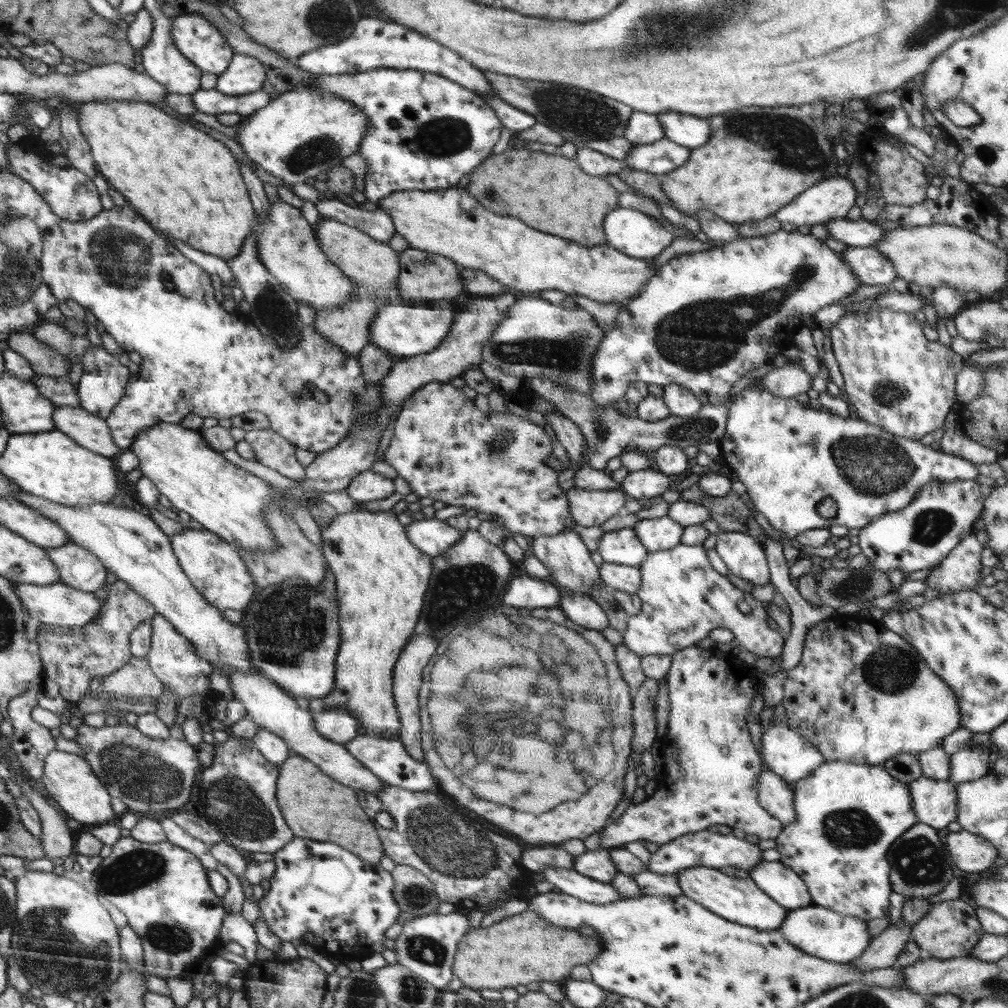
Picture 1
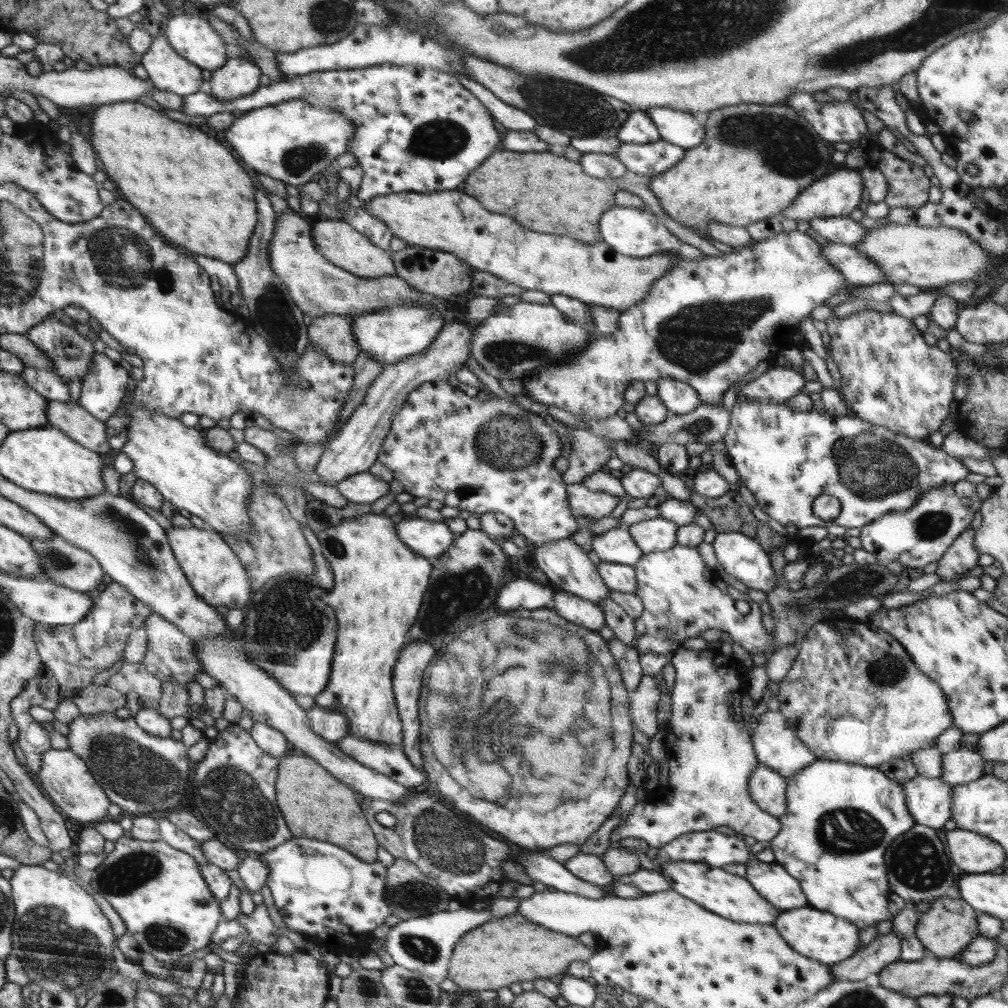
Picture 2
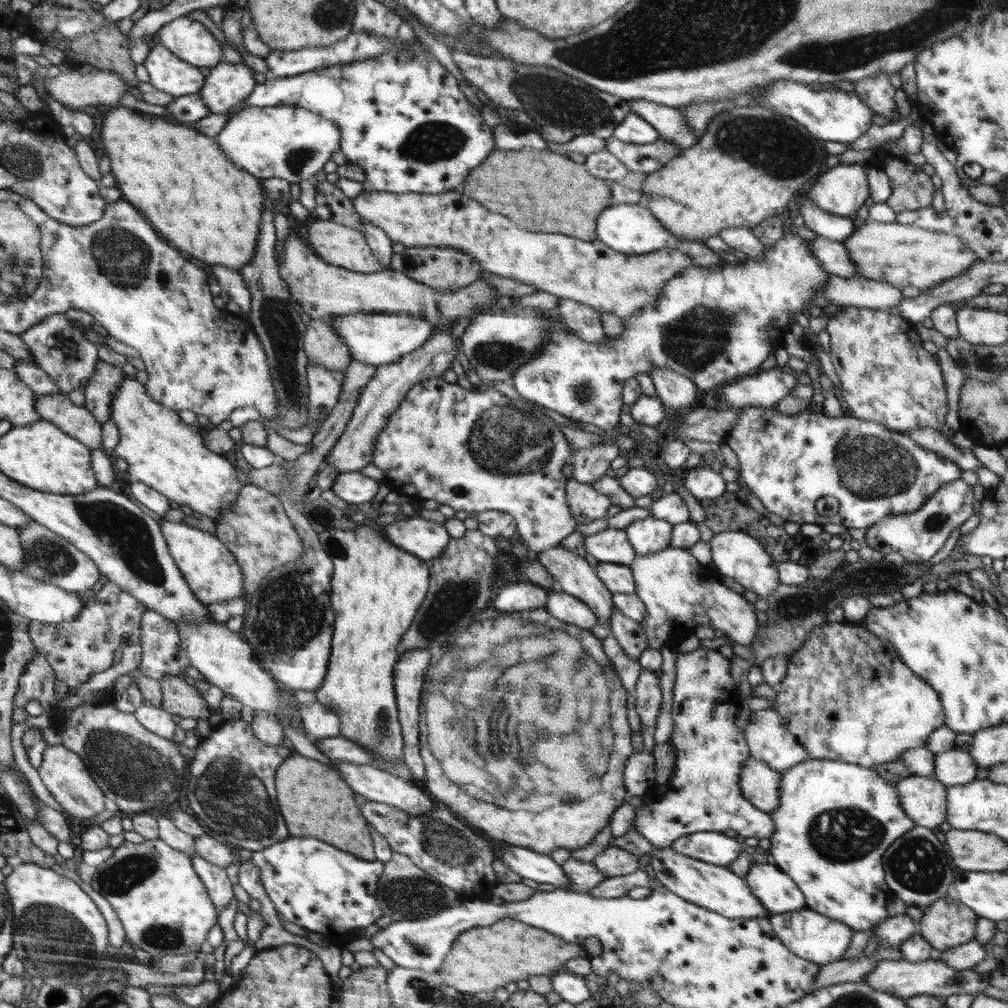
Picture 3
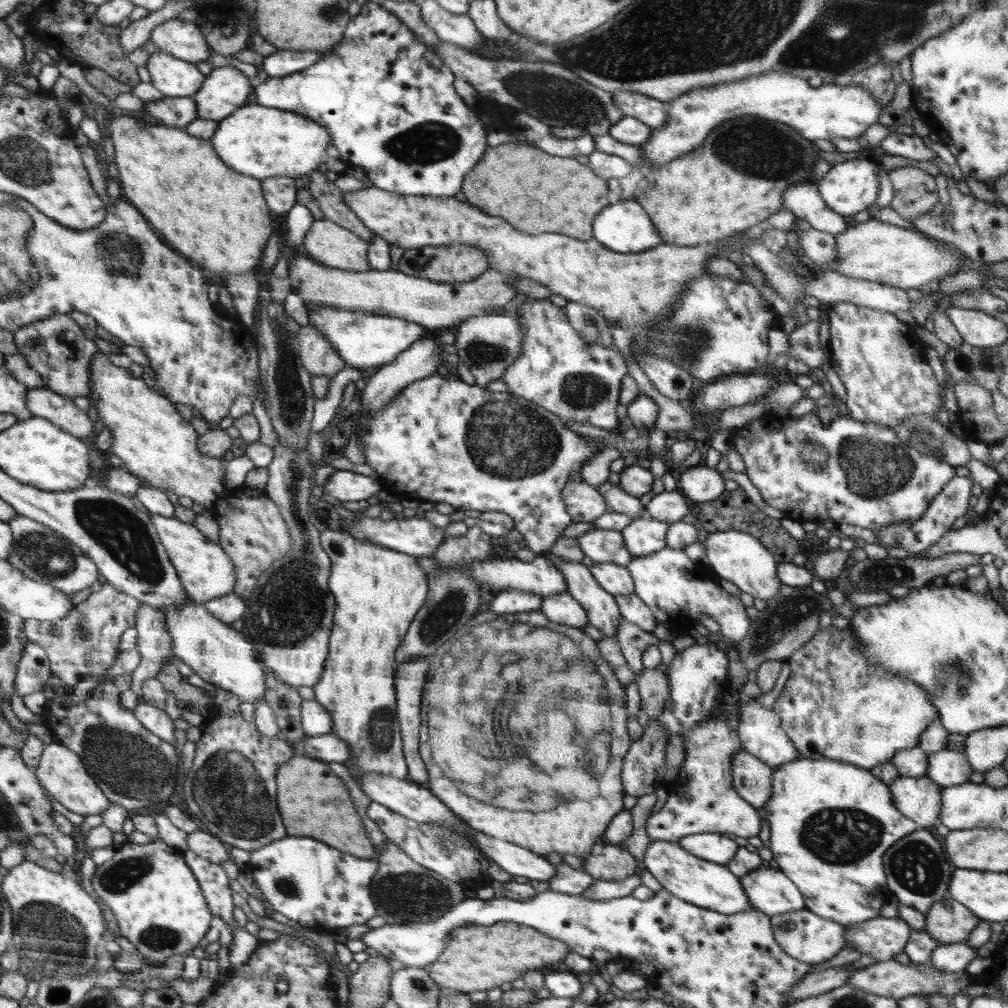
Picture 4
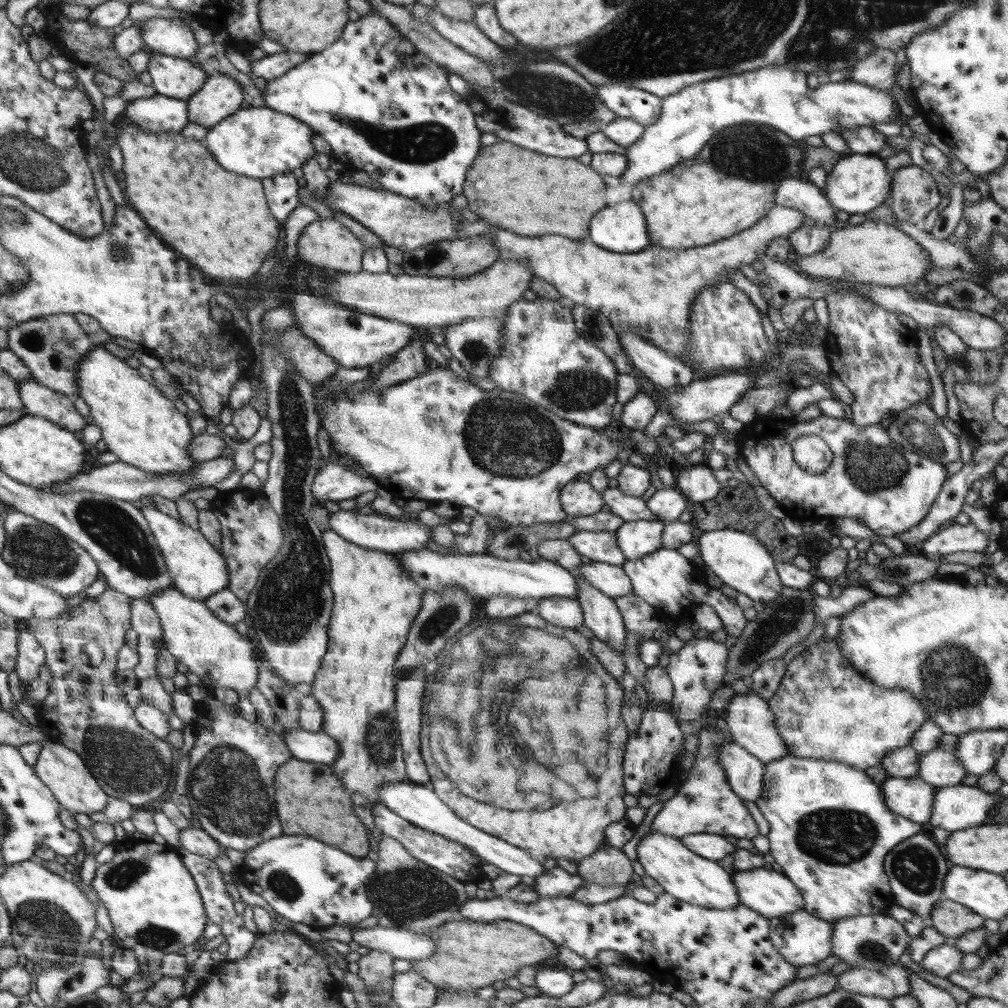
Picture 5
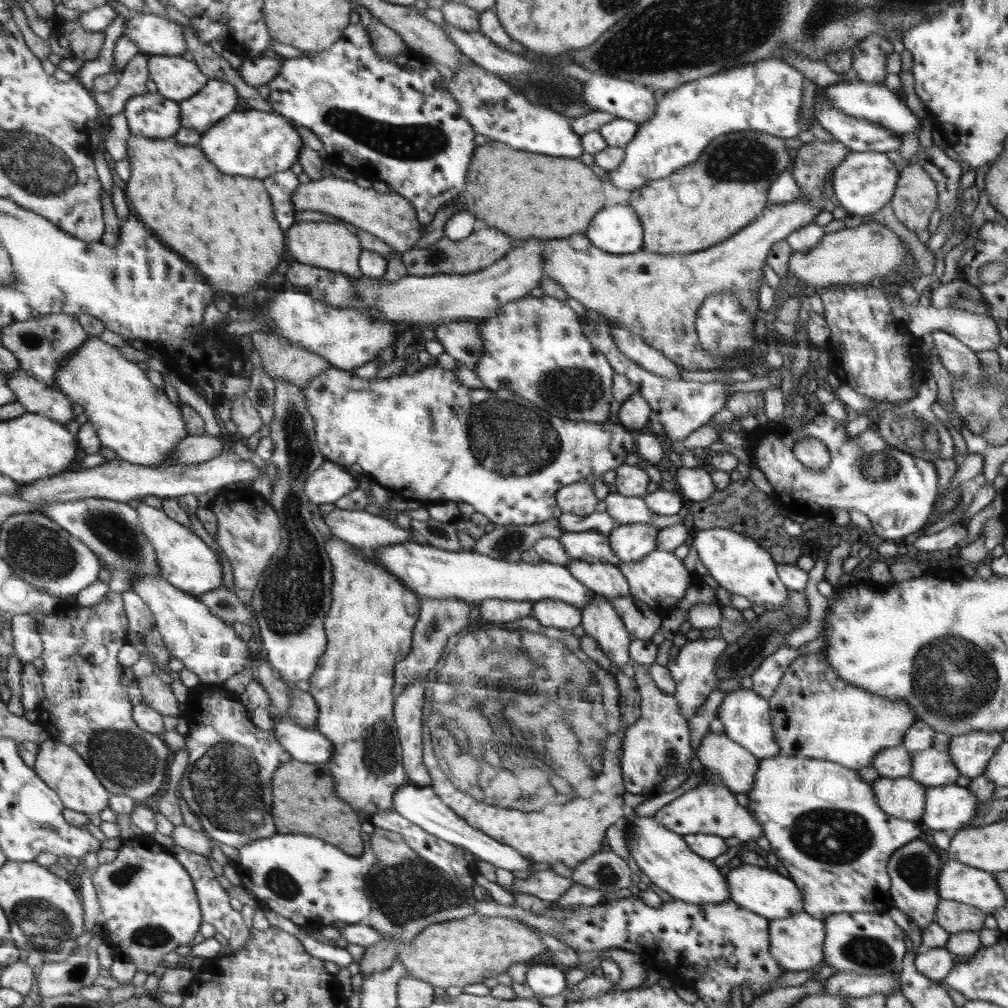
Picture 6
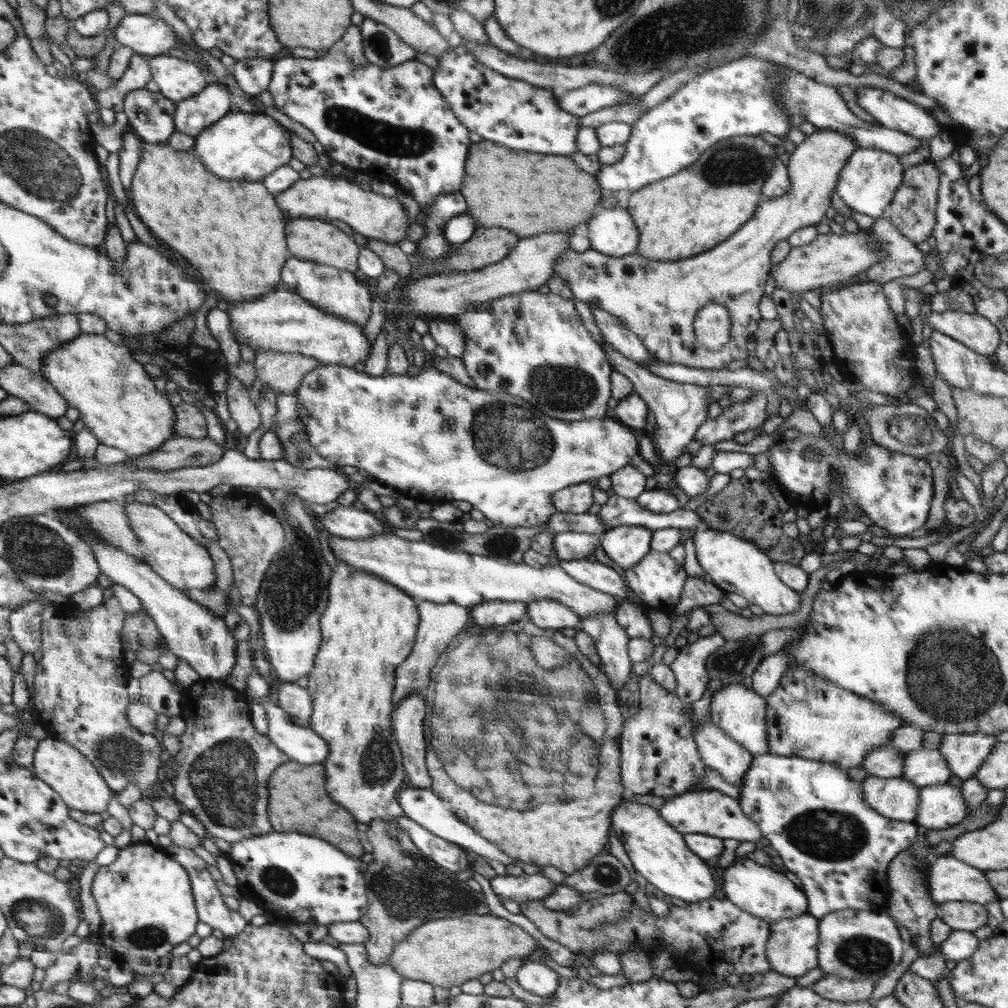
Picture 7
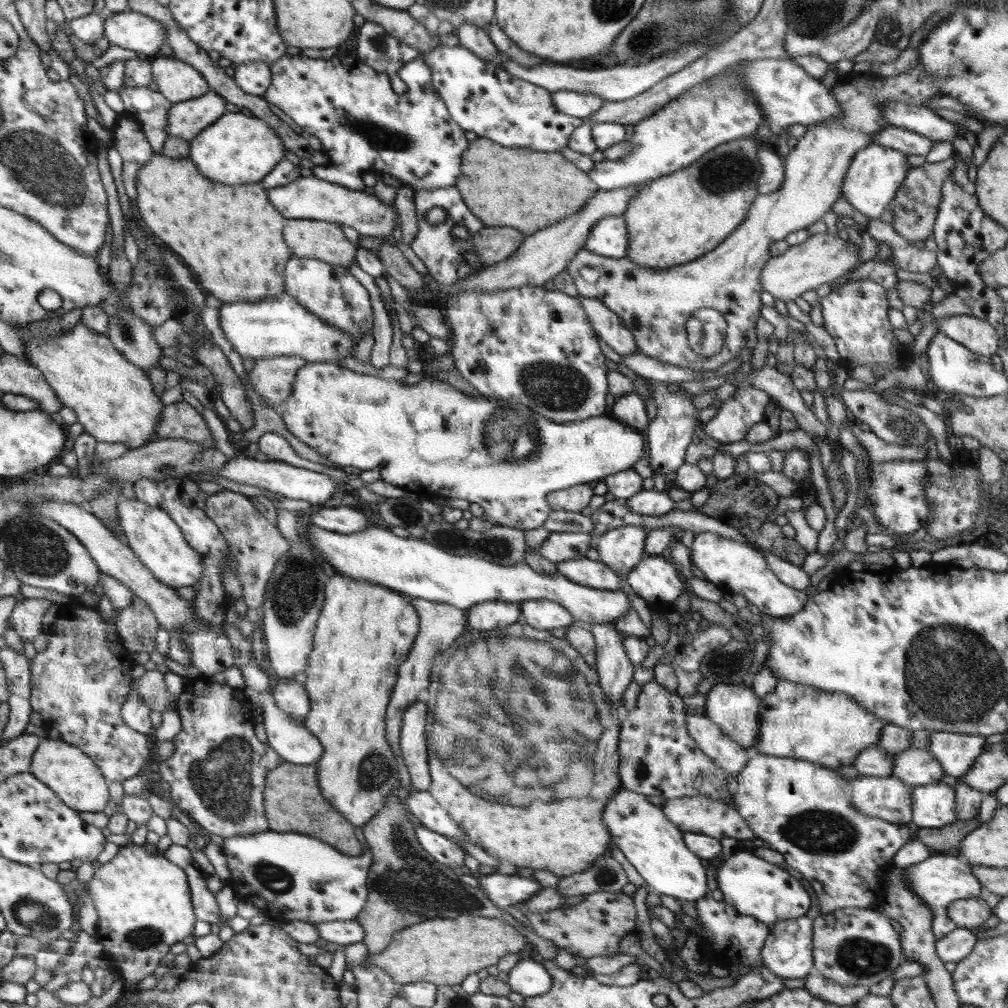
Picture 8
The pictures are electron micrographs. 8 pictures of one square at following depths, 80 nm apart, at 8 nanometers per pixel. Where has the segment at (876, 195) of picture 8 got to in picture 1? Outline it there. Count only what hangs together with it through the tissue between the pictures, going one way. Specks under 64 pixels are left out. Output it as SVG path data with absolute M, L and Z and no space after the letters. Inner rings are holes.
M843 172L836 178L816 182L775 212L774 216L781 223L789 222L797 227L844 219L855 206L856 193L854 184Z

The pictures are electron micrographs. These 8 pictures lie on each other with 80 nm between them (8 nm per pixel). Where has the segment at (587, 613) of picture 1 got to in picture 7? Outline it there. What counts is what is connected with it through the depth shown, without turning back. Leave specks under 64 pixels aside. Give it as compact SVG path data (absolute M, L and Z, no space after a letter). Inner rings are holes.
M551 599L534 601L529 604L528 620L531 620L538 628L568 628L580 625L581 618L576 611Z

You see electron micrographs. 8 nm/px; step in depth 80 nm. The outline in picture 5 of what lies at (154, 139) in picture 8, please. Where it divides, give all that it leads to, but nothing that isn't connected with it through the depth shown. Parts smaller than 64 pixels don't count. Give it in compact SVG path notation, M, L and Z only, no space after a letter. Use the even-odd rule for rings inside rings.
M154 94L132 101L126 110L130 125L150 132L180 133L188 124L187 100Z

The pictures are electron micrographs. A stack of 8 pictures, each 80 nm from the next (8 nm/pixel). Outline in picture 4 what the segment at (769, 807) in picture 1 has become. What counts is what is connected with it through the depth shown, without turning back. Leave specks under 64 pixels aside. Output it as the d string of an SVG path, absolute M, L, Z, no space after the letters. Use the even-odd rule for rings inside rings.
M740 749L731 762L732 786L752 807L764 808L772 796L773 767Z

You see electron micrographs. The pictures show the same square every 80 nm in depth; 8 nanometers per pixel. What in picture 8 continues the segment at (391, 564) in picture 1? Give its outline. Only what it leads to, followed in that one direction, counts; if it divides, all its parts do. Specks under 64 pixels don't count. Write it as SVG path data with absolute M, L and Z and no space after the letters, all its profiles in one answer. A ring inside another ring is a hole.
M339 573L330 578L325 588L325 594L326 600L320 611L317 627L314 629L315 633L313 634L313 654L309 658L309 667L305 670L306 681L303 685L311 698L311 712L306 716L303 724L314 735L317 735L325 747L323 756L315 765L322 766L322 790L326 790L326 798L330 798L330 802L334 802L334 806L338 806L338 812L342 812L342 816L346 816L346 819L353 823L358 831L361 831L363 825L372 820L373 816L381 813L389 805L390 794L398 791L400 765L398 765L396 759L396 751L390 748L386 740L386 730L384 730L386 728L385 716L390 696L392 696L392 690L394 690L397 683L398 668L409 657L410 649L418 634L419 614L412 605L412 598L407 595L397 593L393 589L378 585L377 583L357 580L351 576L340 575Z

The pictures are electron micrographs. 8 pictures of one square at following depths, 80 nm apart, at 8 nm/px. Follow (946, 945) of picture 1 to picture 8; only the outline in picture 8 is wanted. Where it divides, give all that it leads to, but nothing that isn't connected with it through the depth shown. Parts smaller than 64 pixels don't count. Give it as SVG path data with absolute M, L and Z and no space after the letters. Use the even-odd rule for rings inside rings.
M972 897L951 902L947 906L947 915L960 928L979 928L988 920L992 909L982 897Z

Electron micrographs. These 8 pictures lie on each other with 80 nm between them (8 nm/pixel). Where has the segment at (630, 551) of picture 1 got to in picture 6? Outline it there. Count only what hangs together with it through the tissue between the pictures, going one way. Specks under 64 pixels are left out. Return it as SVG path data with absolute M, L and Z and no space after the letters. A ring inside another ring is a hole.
M564 532L560 536L560 543L570 559L582 559L582 557L594 557L606 560L610 564L620 565L618 556L614 555L613 544L609 536L598 532Z

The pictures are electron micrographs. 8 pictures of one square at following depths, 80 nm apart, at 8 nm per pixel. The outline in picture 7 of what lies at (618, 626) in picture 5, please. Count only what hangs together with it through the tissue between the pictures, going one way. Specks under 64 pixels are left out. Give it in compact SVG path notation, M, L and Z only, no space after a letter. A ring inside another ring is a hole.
M615 613L587 616L581 620L580 628L595 640L598 657L611 686L621 688L629 680L633 662L629 658L630 637L616 623Z

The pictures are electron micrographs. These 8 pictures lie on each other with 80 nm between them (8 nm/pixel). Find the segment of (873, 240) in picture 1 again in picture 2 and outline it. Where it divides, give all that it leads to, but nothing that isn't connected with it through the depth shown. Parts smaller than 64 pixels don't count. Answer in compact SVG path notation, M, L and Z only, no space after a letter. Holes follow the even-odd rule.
M852 215L848 217L814 217L808 221L810 228L816 230L831 243L856 246L863 241L867 230Z

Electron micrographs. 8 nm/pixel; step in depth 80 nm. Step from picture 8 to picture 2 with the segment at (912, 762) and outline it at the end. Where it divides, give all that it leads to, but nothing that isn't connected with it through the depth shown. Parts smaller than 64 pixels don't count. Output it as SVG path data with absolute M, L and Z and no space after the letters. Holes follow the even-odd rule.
M962 746L944 754L940 777L952 786L974 782L984 775L985 761L977 749Z

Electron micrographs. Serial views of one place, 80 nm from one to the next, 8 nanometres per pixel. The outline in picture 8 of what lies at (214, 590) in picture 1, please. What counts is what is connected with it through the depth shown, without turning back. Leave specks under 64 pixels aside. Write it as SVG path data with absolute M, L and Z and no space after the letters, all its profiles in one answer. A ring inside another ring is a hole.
M126 499L117 504L117 518L120 520L124 535L129 540L127 546L132 550L132 553L136 554L138 561L153 573L156 580L174 588L191 587L196 582L200 582L200 577L204 572L202 557L186 543L180 528L174 523L172 516L167 511L150 506L149 503L139 499Z

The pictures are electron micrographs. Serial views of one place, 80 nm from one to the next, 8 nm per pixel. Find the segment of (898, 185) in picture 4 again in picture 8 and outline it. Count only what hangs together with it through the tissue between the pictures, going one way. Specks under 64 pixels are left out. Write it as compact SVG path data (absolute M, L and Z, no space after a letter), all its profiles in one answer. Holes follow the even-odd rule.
M956 155L942 162L924 163L919 167L910 167L902 186L890 202L892 210L894 210L892 226L902 238L924 242L931 237L942 197L942 185L953 174L956 167Z

